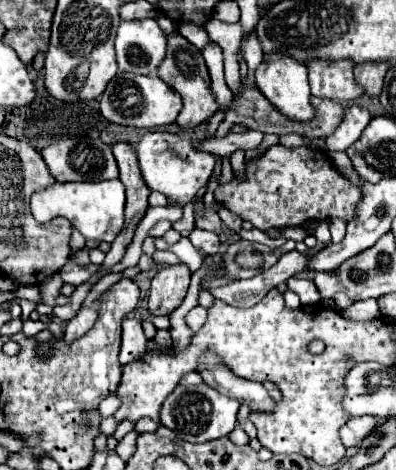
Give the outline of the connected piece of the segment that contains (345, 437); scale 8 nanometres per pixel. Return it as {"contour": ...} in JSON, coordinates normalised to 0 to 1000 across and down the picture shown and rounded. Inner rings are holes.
{"contour":[[[914,883],[914,887],[889,887],[864,913],[859,913],[859,934],[869,943],[869,951],[904,951],[909,934],[919,934],[919,926],[929,926],[929,917],[949,913],[955,891]]]}

